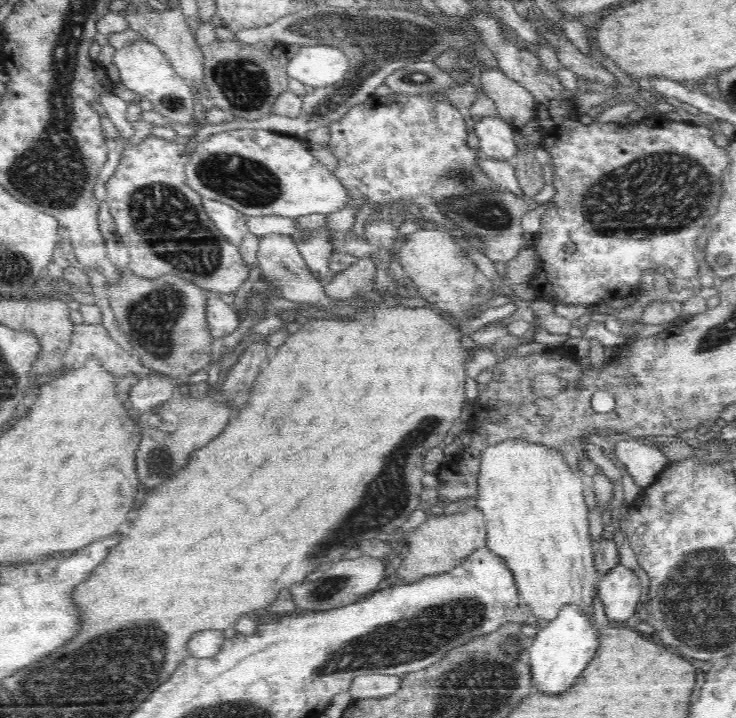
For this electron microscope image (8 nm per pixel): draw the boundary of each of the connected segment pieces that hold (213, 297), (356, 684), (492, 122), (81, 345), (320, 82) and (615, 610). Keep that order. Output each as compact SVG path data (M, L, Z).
M210 292L208 304L206 304L209 329L214 340L230 336L240 322L233 306L225 304L221 299L221 295Z
M370 674L356 676L348 691L354 700L382 698L394 694L400 688L400 684L399 676Z
M501 117L472 119L471 125L479 138L479 152L483 158L504 160L513 163L517 158L513 126Z
M78 324L74 326L74 332L70 336L70 342L63 354L63 364L69 369L82 368L86 364L86 359L96 359L102 367L113 376L121 378L128 377L129 373L138 372L138 356L120 348L118 344L109 336L106 328L100 325Z
M308 45L299 47L299 51L285 64L285 71L289 78L295 78L315 88L338 83L346 74L349 60L342 50L328 45Z
M618 564L600 577L597 594L609 620L625 622L636 612L642 596L642 586L632 569Z

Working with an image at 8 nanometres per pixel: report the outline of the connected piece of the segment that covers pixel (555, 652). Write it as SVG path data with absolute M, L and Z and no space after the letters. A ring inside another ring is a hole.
M566 604L560 608L556 618L539 629L529 640L526 648L531 675L538 692L546 694L566 692L588 666L598 647L599 634L593 623L593 617L580 612L575 604Z

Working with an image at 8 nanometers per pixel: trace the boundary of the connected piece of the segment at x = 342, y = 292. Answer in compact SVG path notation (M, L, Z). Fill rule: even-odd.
M362 257L350 268L333 275L324 286L325 293L339 303L346 303L360 290L368 288L374 281L376 265L370 257Z

